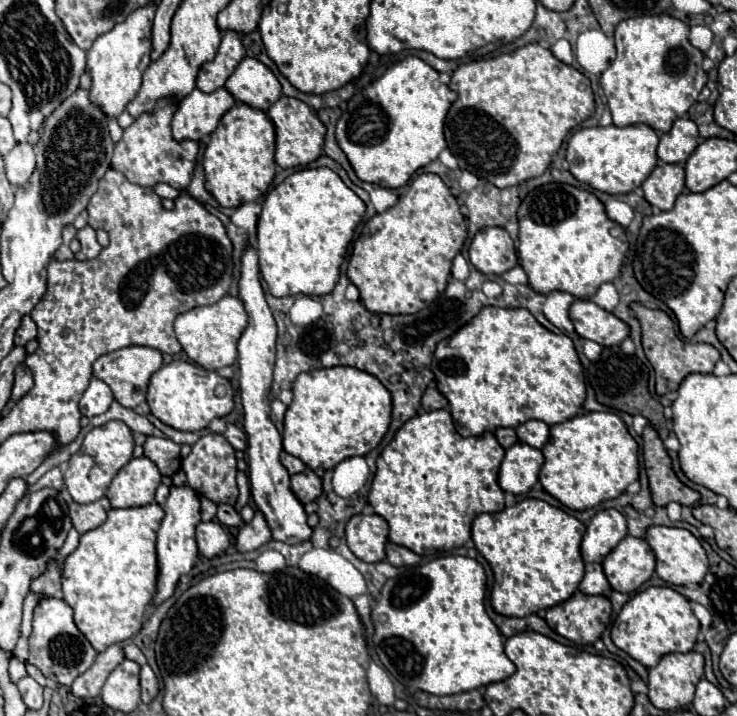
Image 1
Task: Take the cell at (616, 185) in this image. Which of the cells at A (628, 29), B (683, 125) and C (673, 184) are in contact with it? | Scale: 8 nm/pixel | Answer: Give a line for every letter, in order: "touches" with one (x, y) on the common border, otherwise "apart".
A: touches (638, 123)
B: touches (656, 148)
C: touches (648, 175)

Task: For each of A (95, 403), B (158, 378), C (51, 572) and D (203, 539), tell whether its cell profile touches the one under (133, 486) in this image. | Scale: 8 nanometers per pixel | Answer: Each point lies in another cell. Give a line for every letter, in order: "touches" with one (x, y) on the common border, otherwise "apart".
A: apart
B: apart
C: apart
D: apart

